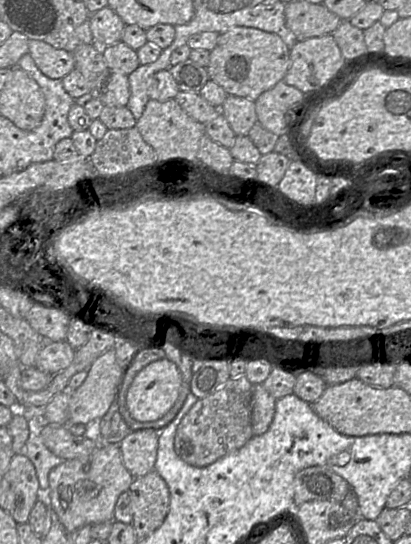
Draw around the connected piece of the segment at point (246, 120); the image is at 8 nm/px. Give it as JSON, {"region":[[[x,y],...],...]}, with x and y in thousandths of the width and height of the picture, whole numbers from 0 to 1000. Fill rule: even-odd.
{"region":[[[552,175],[535,206],[574,248],[603,248],[625,224],[620,186],[574,175]]]}

